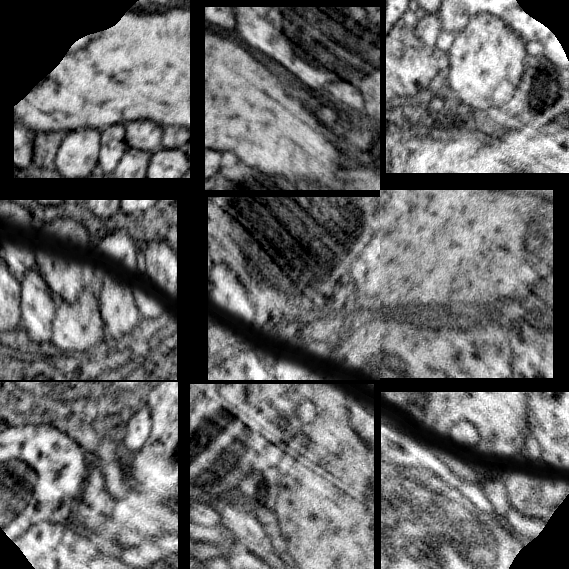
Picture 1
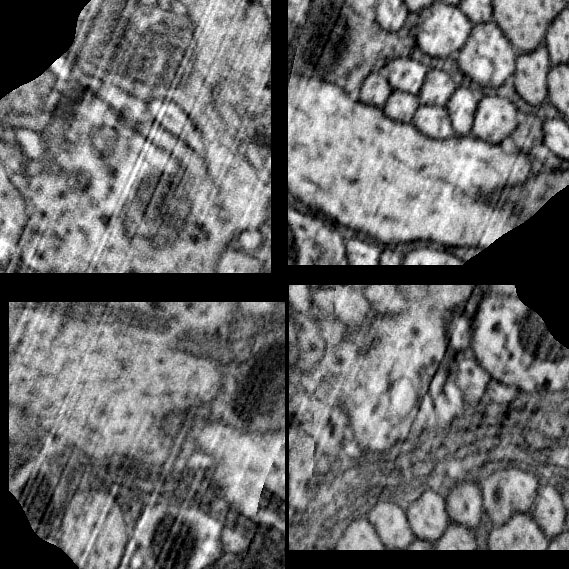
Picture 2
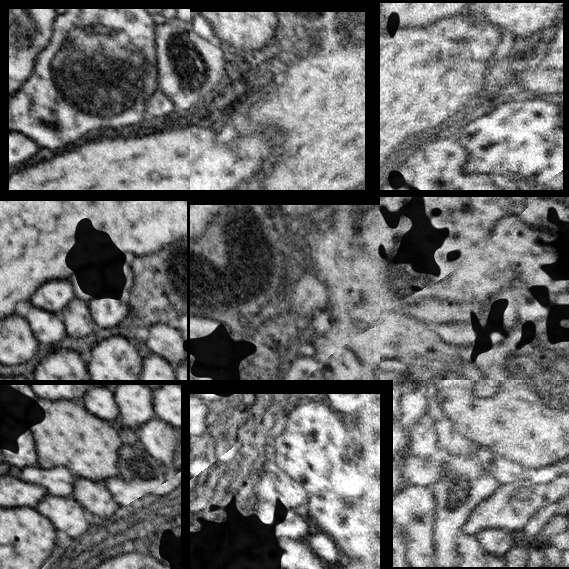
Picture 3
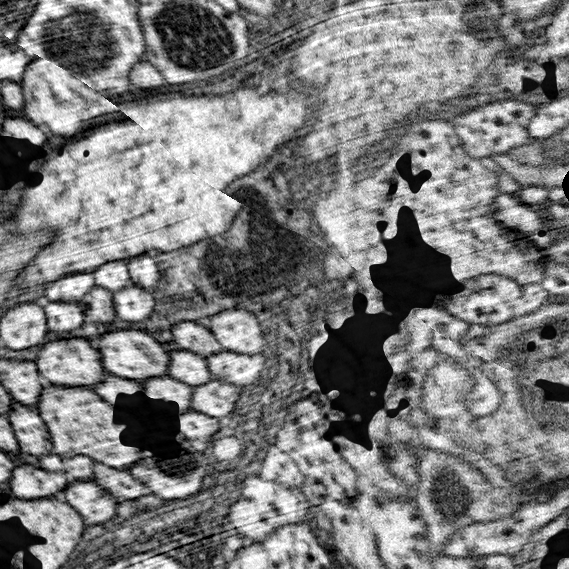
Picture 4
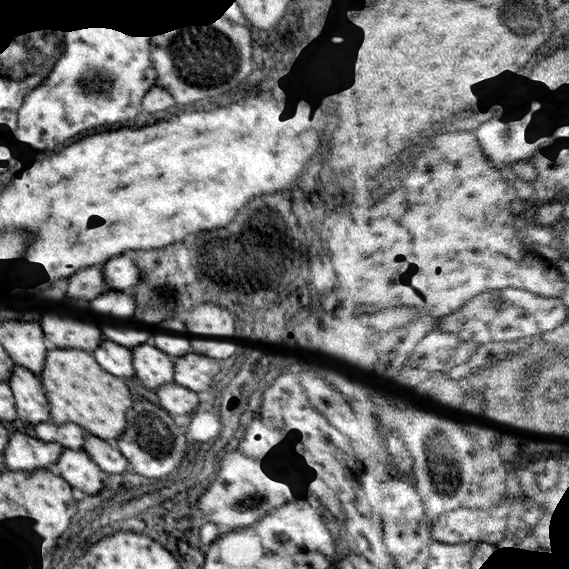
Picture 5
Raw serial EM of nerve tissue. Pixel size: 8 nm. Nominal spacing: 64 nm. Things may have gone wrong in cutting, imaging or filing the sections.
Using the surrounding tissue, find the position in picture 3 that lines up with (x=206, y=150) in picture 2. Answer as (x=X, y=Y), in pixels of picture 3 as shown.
(x=440, y=336)

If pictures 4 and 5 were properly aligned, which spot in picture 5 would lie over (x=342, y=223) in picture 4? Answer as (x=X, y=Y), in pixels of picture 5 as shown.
(x=353, y=251)

